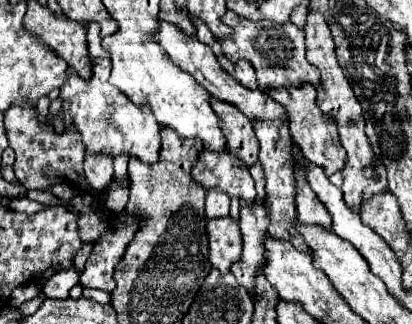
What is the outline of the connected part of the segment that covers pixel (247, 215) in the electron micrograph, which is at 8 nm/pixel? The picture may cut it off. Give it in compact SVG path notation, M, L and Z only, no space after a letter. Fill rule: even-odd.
M265 199L253 201L253 205L241 205L239 225L243 233L243 253L241 259L235 265L231 265L231 273L249 293L253 293L255 277L265 267L263 237L269 227Z

